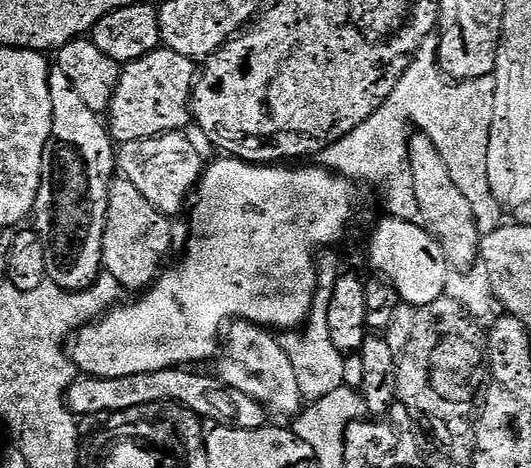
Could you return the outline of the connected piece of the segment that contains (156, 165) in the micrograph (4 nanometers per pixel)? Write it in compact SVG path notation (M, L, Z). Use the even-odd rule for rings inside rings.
M181 132L166 133L160 137L149 137L147 141L133 141L121 146L116 153L116 165L121 176L144 195L152 207L156 207L161 213L175 215L182 209L182 204L195 192L196 186L201 182L204 172L202 157L198 149L182 137Z

